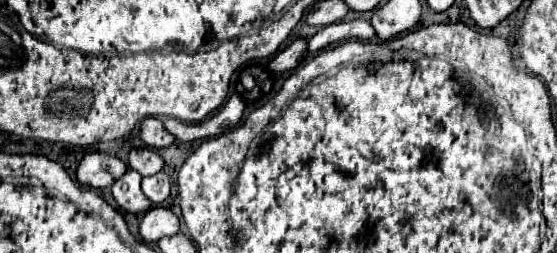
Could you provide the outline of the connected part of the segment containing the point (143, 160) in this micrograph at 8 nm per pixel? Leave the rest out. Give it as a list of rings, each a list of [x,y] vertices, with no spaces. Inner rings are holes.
[[[151,148],[131,150],[129,166],[133,170],[137,170],[141,176],[153,176],[153,174],[163,170],[163,158],[155,150],[151,150]]]

